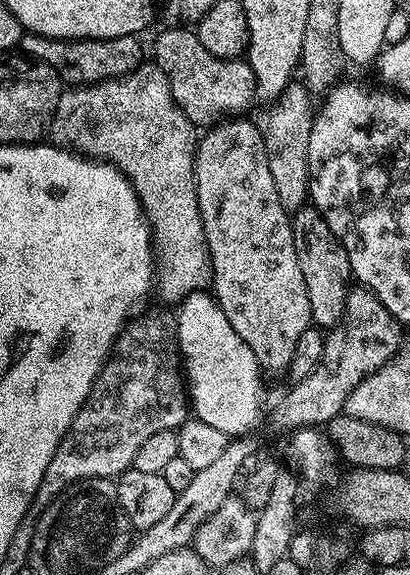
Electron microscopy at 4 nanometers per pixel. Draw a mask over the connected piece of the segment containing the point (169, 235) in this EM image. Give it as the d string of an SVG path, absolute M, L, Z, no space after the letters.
M144 61L136 71L121 79L108 79L90 87L64 90L51 122L49 139L52 144L70 149L76 155L112 163L131 183L150 232L153 283L156 288L159 286L159 295L165 302L178 305L194 291L207 291L211 287L211 258L195 184L197 128L175 103L169 89L169 77L165 77L155 62Z

